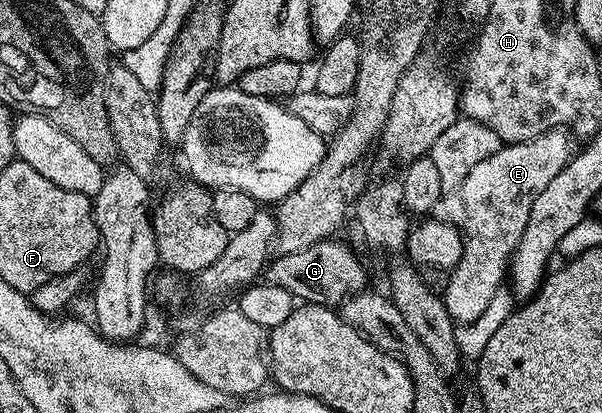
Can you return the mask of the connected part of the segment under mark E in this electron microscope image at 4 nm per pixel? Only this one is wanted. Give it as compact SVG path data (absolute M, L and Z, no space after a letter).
M556 127L530 141L502 145L498 153L486 157L486 161L478 161L478 165L466 173L462 185L441 195L435 218L453 223L464 237L464 252L455 272L456 295L460 299L444 299L453 323L463 325L478 321L486 305L494 301L518 241L522 241L522 233L526 233L526 221L530 221L538 193L542 193L571 161L578 150L575 142L571 131Z

